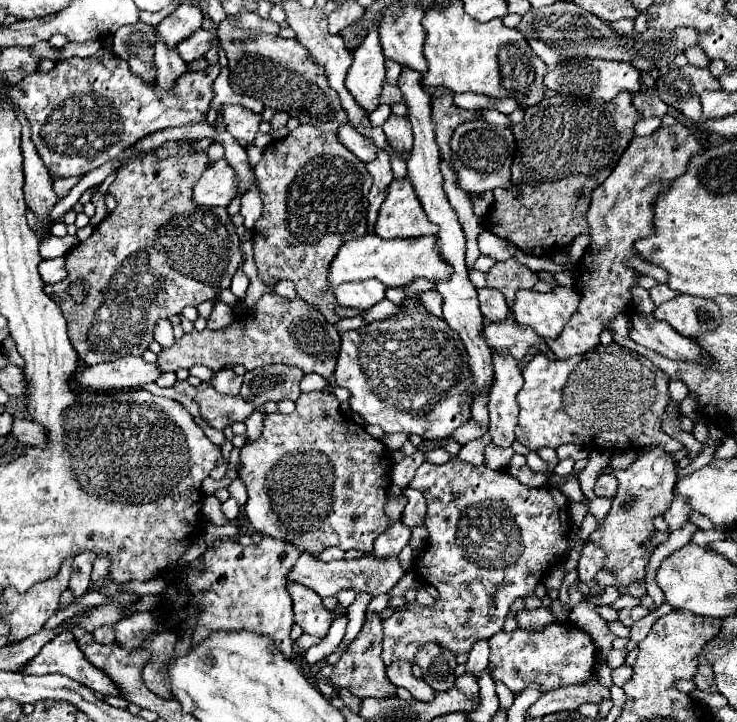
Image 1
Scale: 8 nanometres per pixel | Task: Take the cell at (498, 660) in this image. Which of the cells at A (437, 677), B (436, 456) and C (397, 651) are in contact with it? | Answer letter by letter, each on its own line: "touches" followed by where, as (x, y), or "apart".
A: apart
B: apart
C: touches (494, 633)

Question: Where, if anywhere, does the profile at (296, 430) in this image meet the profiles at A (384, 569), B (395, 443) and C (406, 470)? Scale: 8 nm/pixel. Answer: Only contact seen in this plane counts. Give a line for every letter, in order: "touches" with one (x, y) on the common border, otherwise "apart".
A: touches (309, 554)
B: touches (385, 446)
C: touches (390, 473)

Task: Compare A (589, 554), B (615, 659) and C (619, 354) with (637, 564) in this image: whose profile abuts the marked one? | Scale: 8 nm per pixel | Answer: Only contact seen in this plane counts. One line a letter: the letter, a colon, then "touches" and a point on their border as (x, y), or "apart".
A: touches (602, 548)
B: apart
C: touches (663, 449)

